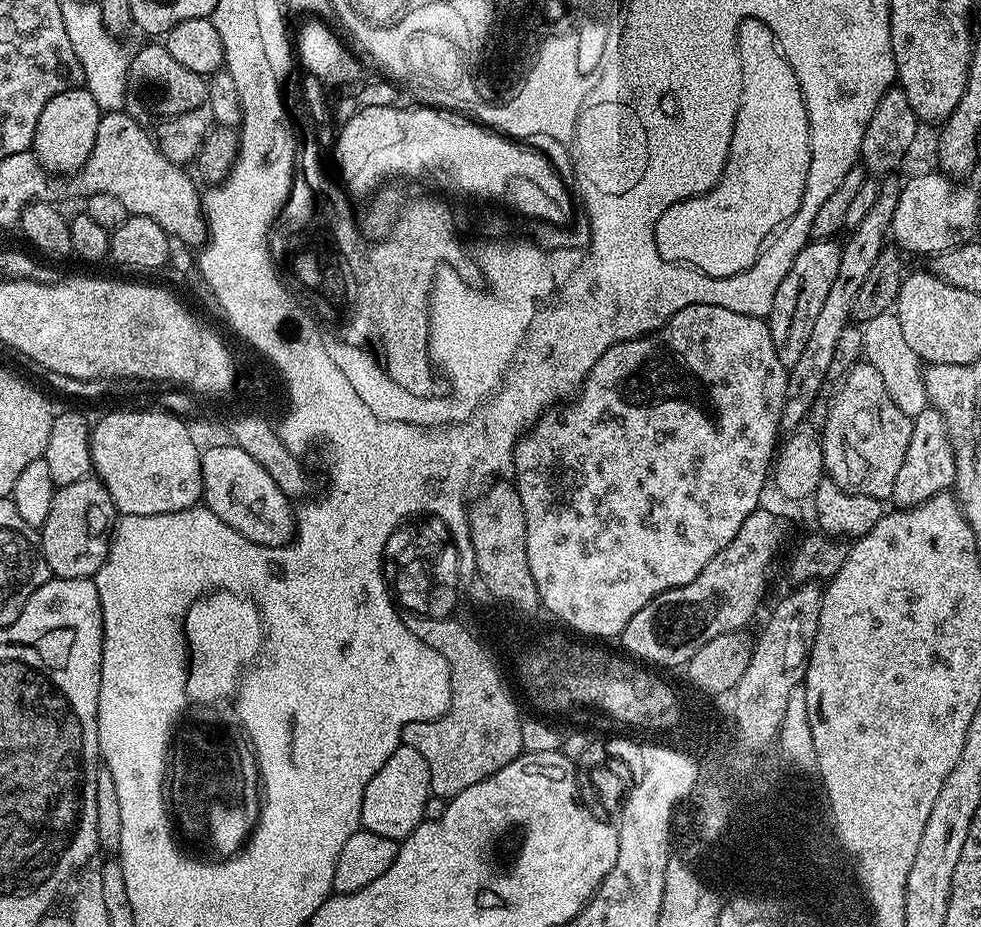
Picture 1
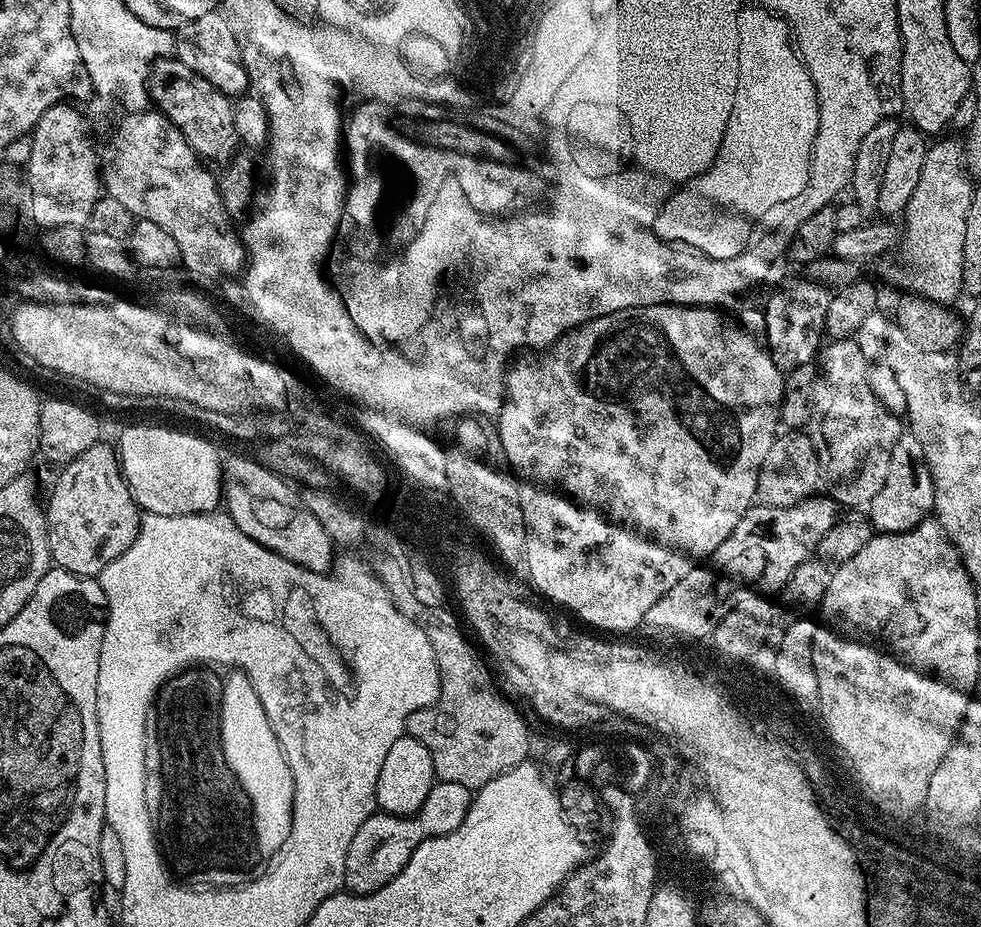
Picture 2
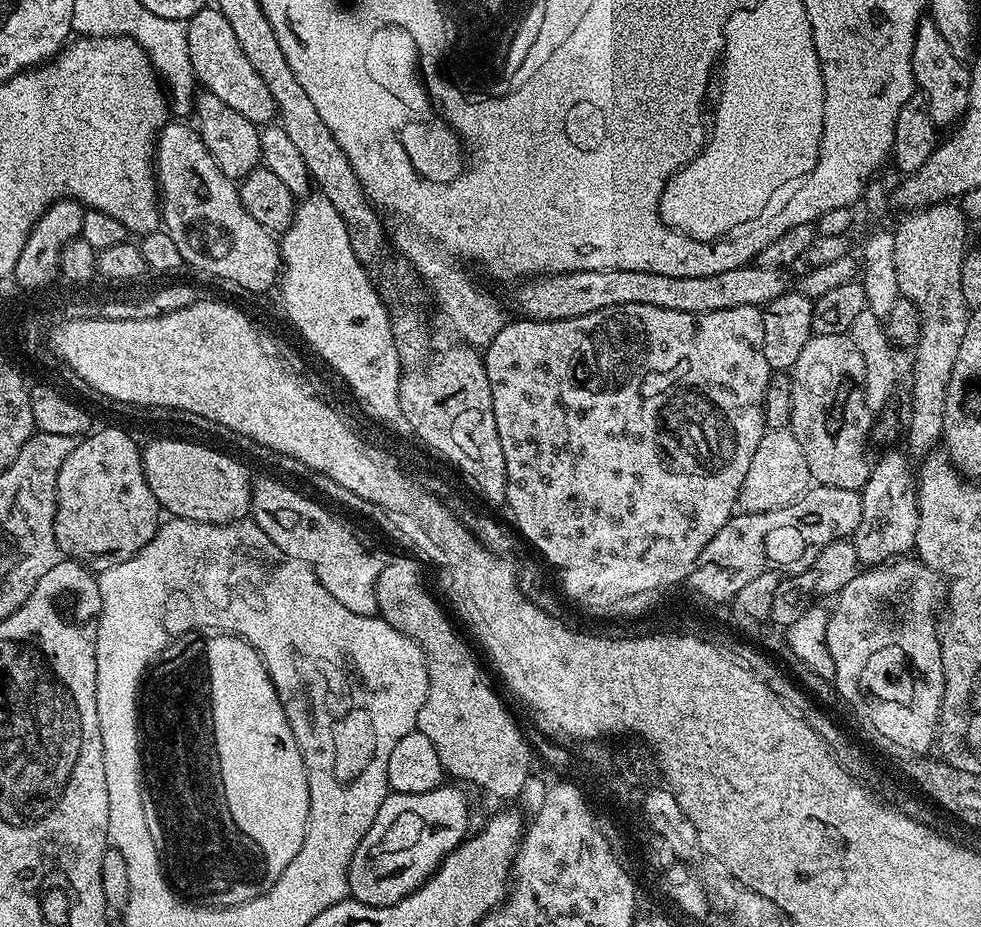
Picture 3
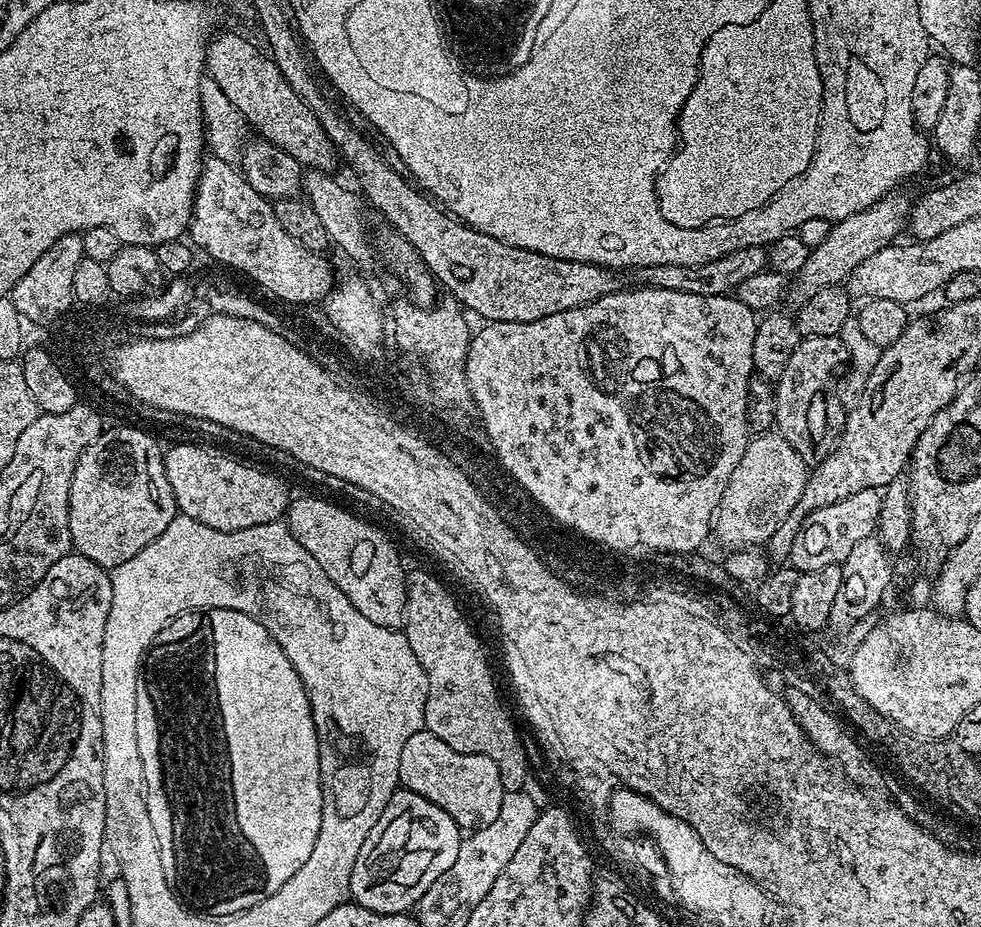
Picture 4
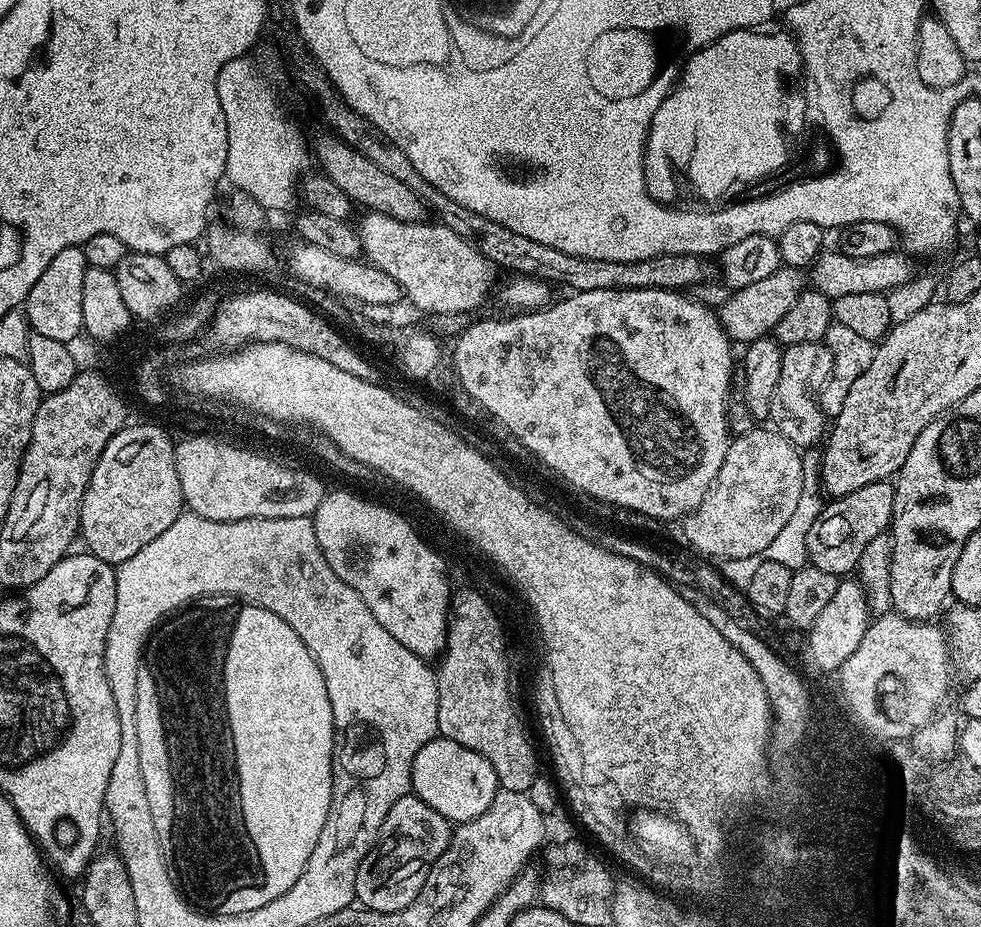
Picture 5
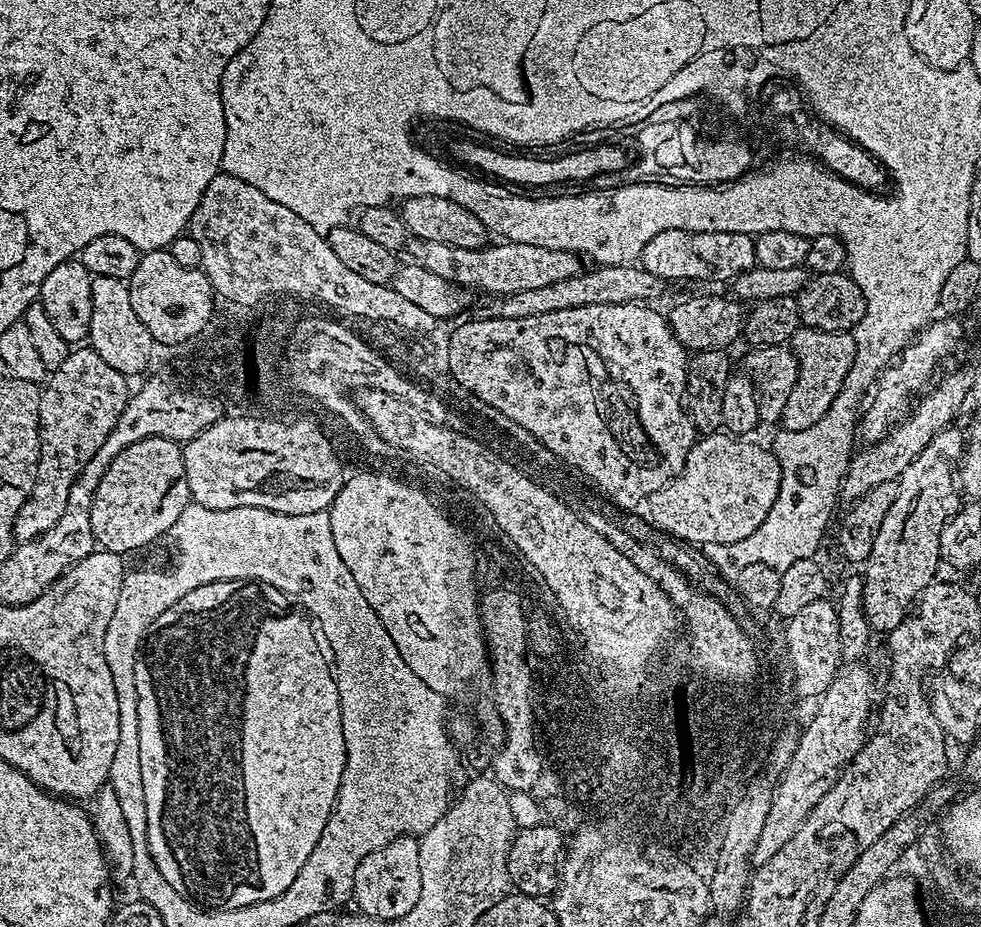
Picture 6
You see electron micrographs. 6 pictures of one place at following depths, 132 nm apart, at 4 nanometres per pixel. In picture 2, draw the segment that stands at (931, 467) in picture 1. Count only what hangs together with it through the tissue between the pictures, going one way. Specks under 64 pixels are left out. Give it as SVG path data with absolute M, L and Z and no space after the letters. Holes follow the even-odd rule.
M910 430L901 431L894 454L890 454L890 474L886 474L882 490L878 490L866 506L868 520L877 533L905 532L933 515L933 502L934 478L930 474L926 454L922 452L922 442L918 442Z

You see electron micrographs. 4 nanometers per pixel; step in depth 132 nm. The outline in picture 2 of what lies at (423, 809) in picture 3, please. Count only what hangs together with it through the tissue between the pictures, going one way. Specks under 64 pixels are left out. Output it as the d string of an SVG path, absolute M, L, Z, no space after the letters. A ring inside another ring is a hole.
M436 782L429 796L422 802L416 815L391 816L387 812L377 811L362 826L358 826L358 834L354 834L354 842L350 842L350 850L346 854L346 870L344 871L344 888L352 894L377 892L390 878L394 878L410 862L410 854L432 836L450 834L450 830L458 830L462 826L462 818L472 805L473 793L467 788L458 786L458 782Z

